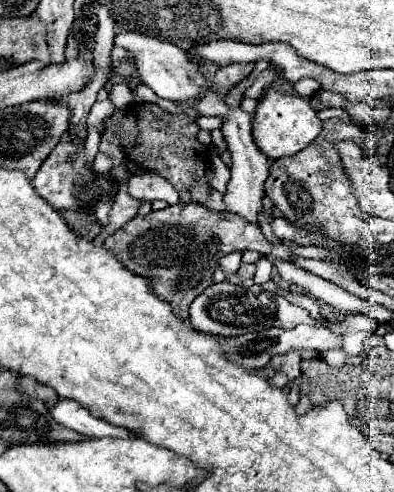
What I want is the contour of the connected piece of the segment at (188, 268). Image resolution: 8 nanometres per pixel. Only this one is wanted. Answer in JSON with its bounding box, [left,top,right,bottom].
[105,203,293,319]

